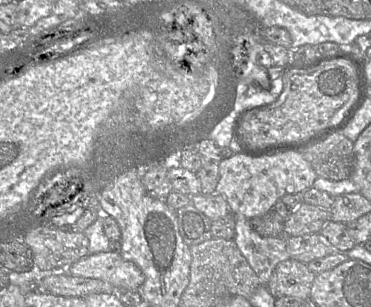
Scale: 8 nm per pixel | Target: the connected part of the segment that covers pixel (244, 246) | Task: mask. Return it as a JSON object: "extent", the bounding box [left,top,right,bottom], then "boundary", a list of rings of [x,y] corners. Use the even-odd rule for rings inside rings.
{"extent":[233,214,290,286],"boundary":[[[233,214],[236,234],[234,241],[248,261],[262,286],[268,283],[278,263],[290,258],[286,248],[286,237],[264,237],[251,226],[250,219],[242,214]]]}

